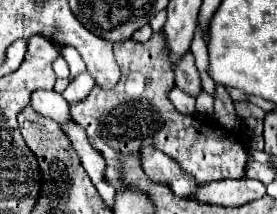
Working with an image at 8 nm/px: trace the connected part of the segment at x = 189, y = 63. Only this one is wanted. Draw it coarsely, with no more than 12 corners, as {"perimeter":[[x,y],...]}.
{"perimeter":[[188,51],[172,69],[176,87],[198,95],[200,75]]}

